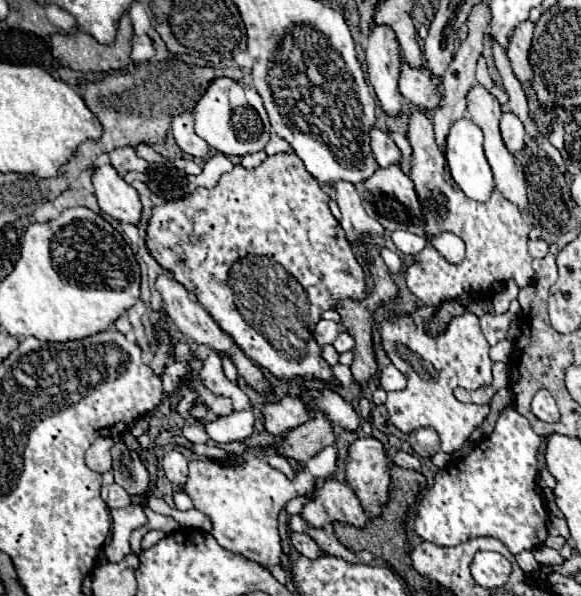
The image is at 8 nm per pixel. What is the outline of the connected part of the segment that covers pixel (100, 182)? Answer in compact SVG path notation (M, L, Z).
M97 166L93 170L93 186L103 212L121 222L135 226L139 224L143 210L139 192L131 184L127 184L113 166Z

